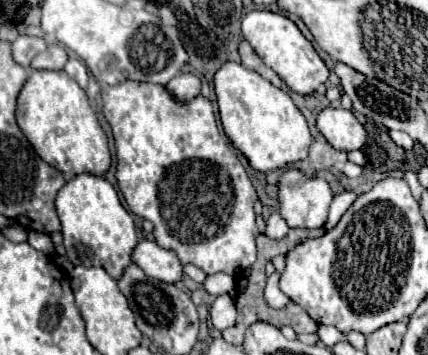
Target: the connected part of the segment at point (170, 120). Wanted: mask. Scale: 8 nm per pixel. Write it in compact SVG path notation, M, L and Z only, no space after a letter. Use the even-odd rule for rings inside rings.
M124 81L120 85L106 87L102 101L102 113L110 123L116 139L118 187L130 211L154 223L156 243L164 249L174 251L182 263L192 263L208 275L228 273L234 277L252 267L252 263L256 261L258 235L254 213L256 189L252 187L248 173L238 161L236 153L232 153L230 145L220 137L212 103L202 95L188 103L178 103L164 87L136 81Z

